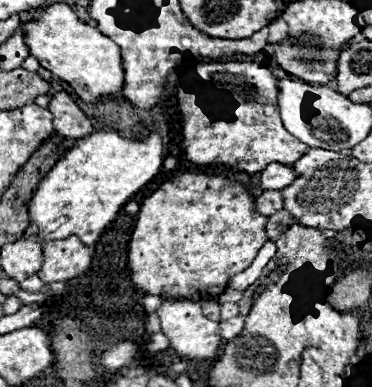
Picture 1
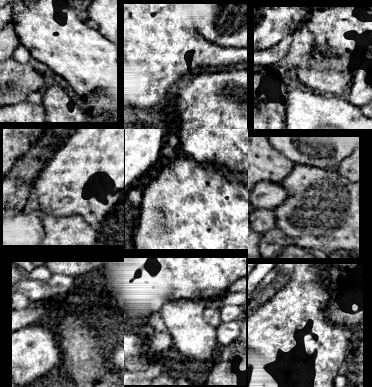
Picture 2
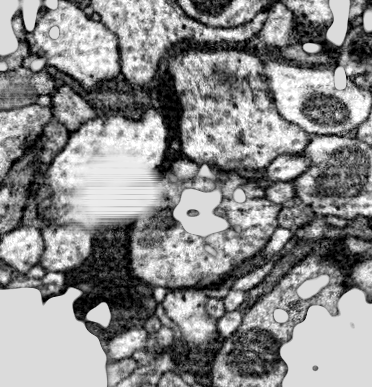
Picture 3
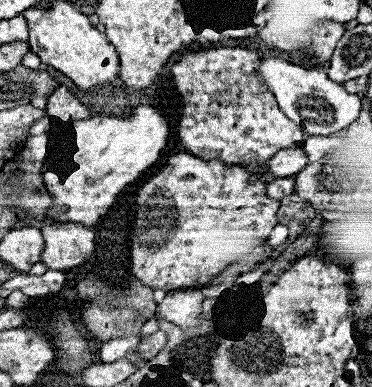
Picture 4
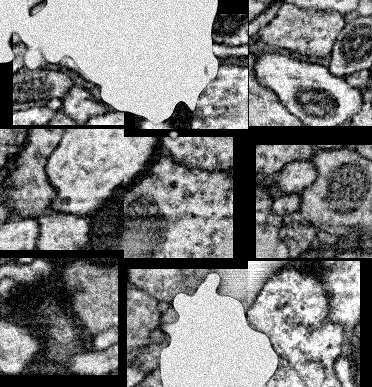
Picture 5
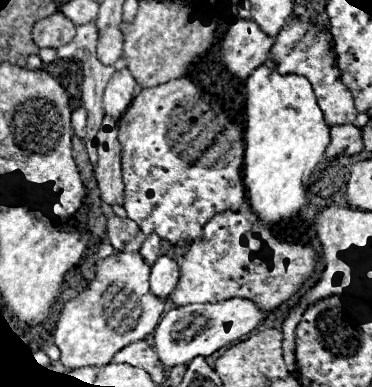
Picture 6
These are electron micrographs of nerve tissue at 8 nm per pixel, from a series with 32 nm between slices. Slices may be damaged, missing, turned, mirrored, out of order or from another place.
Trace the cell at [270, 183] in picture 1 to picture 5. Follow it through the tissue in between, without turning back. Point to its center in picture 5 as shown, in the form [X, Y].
[297, 175]

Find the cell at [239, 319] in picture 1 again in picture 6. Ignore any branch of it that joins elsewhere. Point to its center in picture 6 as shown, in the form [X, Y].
[79, 123]

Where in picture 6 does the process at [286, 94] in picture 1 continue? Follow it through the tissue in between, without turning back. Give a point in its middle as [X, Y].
[198, 329]

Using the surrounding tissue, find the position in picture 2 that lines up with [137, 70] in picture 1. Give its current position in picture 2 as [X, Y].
[144, 81]

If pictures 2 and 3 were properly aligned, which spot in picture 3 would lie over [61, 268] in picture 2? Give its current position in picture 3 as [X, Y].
[54, 266]

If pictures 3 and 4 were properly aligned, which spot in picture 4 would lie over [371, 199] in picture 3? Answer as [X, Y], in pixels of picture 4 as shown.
[367, 195]

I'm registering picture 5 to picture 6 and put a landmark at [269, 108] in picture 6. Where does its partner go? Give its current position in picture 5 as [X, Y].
[91, 179]

